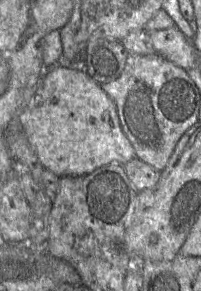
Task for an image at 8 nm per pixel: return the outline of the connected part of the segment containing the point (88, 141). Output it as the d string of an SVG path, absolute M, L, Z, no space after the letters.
M55 65L49 69L45 69L42 79L39 83L39 88L35 93L30 104L19 113L18 116L19 123L25 133L27 140L34 149L35 153L44 169L49 170L56 174L58 177L62 176L85 176L92 173L96 169L106 166L112 162L118 162L121 164L126 164L130 160L136 157L135 149L124 133L117 107L112 98L103 90L101 84L97 83L83 68L69 68L64 65Z

